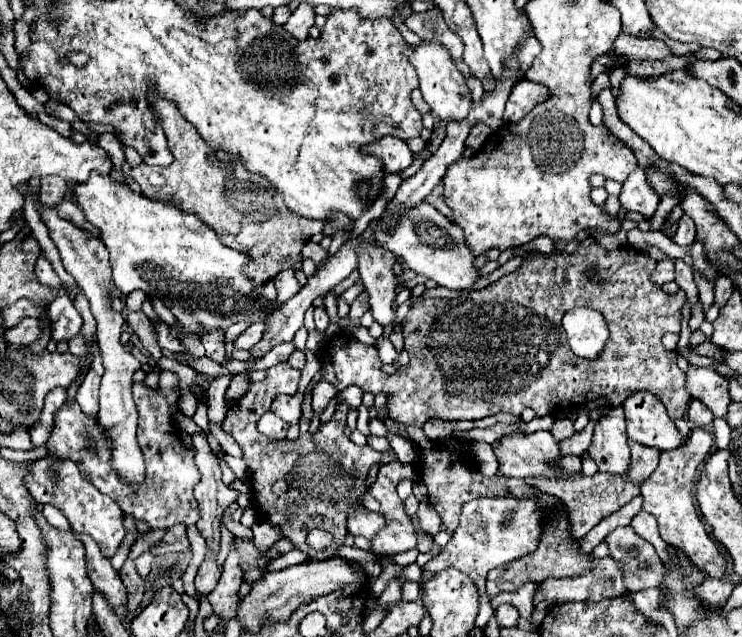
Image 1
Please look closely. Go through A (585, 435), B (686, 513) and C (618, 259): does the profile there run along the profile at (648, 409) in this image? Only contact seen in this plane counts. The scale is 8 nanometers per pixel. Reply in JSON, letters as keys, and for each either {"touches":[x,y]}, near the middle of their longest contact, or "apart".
{"A":"apart","B":{"touches":[674,448]},"C":{"touches":[655,396]}}

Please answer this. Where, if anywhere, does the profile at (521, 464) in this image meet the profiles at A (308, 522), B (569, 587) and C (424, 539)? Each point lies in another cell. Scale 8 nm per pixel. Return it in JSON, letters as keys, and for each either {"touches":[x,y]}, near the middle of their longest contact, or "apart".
{"A":"apart","B":"apart","C":"apart"}

